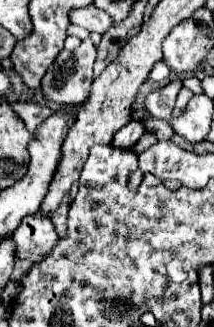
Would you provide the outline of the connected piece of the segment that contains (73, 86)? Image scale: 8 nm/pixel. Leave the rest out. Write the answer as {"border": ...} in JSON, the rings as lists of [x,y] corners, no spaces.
{"border":[[[85,39],[73,53],[63,49],[41,81],[43,97],[55,105],[85,103],[93,83],[95,57],[97,53],[91,39]]]}

